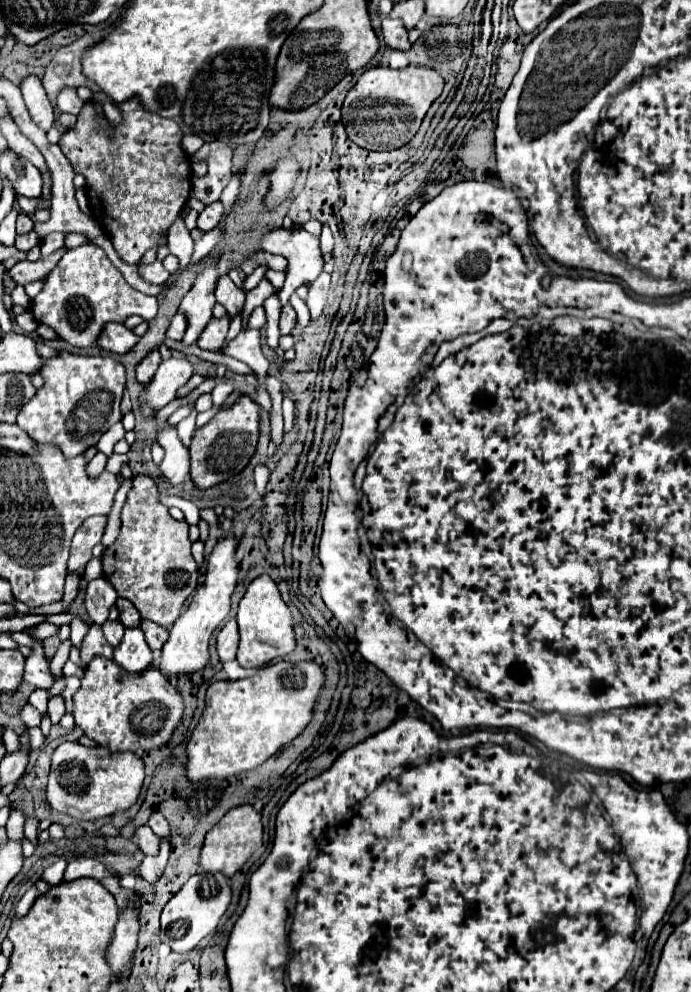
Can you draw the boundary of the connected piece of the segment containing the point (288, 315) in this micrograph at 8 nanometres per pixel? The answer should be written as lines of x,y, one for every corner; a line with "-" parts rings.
285,304
281,310
281,320
279,320
279,330
281,334
289,334
291,328
295,326
295,310
291,304

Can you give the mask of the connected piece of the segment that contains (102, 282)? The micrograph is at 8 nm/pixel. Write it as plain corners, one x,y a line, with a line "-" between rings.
81,244
67,250
59,264
49,272
45,288
31,302
31,312
37,322
55,328
55,332
71,346
87,348
95,346
105,322
123,322
133,314
151,320
157,314
157,300
155,296
131,288
99,246

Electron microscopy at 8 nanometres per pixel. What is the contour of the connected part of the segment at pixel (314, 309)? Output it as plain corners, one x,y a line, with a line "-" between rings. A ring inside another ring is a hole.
321,272
321,276
311,282
311,288
309,288
309,296
307,296
307,306
309,306
309,312
311,312
311,320
317,320
325,308
325,302
327,302
327,294
329,294
329,274
327,272

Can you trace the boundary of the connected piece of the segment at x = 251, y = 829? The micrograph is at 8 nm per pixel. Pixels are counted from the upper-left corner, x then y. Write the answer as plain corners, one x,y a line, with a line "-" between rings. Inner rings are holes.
243,804
237,808
231,808
205,836
205,844
201,850
199,866
205,872
223,872
223,876
231,878
251,856
253,852
263,844
263,824
261,814
255,812
251,804

